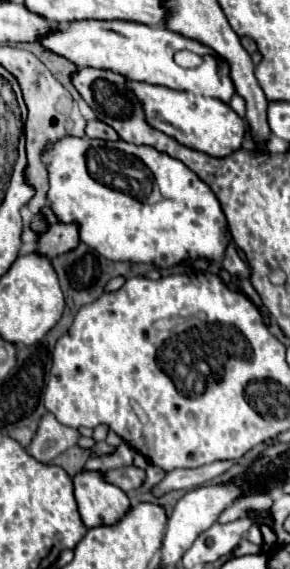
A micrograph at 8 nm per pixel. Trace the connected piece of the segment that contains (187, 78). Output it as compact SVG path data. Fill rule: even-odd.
M79 21L69 23L67 27L57 27L51 35L39 41L49 51L67 57L77 67L99 67L111 69L115 73L125 75L131 81L143 81L153 85L163 85L177 91L189 91L201 97L213 97L229 103L235 93L235 85L231 81L229 63L221 59L211 47L189 39L181 33L175 33L167 27L149 27L143 23L127 23L127 21ZM177 51L193 51L203 63L193 69L183 69L175 63L173 55Z

